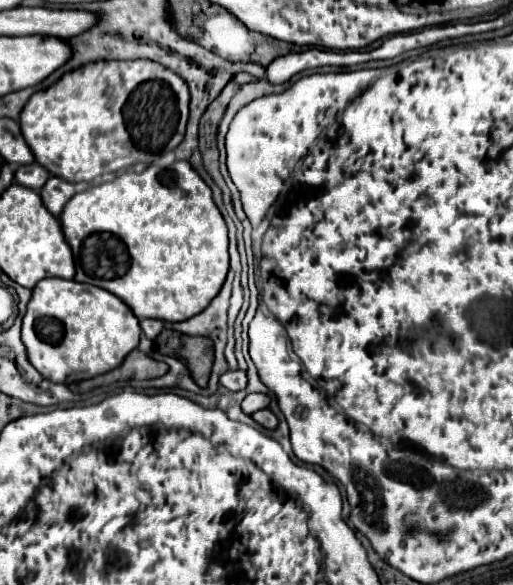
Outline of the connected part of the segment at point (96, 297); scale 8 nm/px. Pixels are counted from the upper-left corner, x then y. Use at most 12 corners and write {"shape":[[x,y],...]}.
{"shape":[[46,277],[28,359],[64,385],[116,369],[140,321],[96,285]]}

